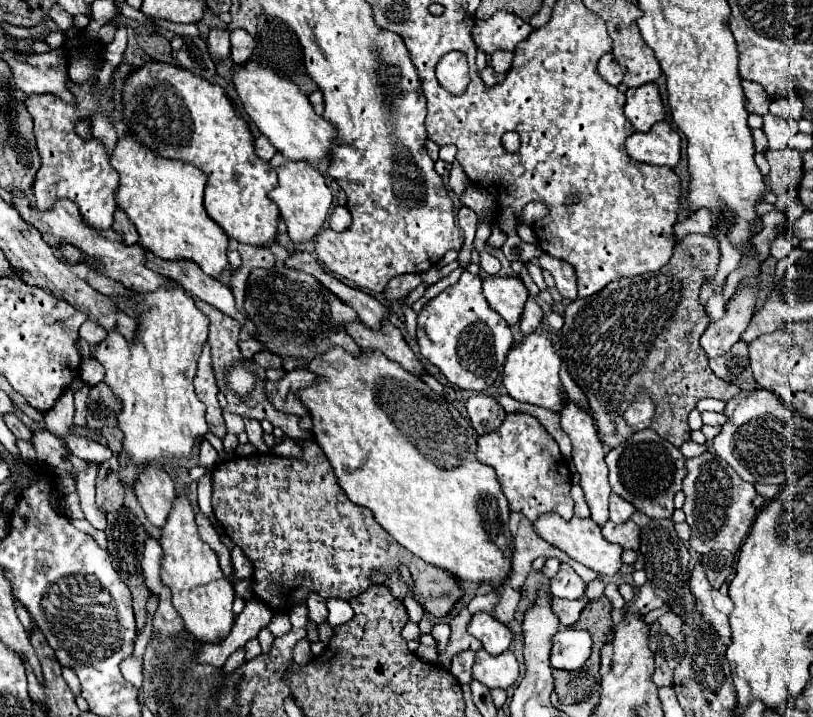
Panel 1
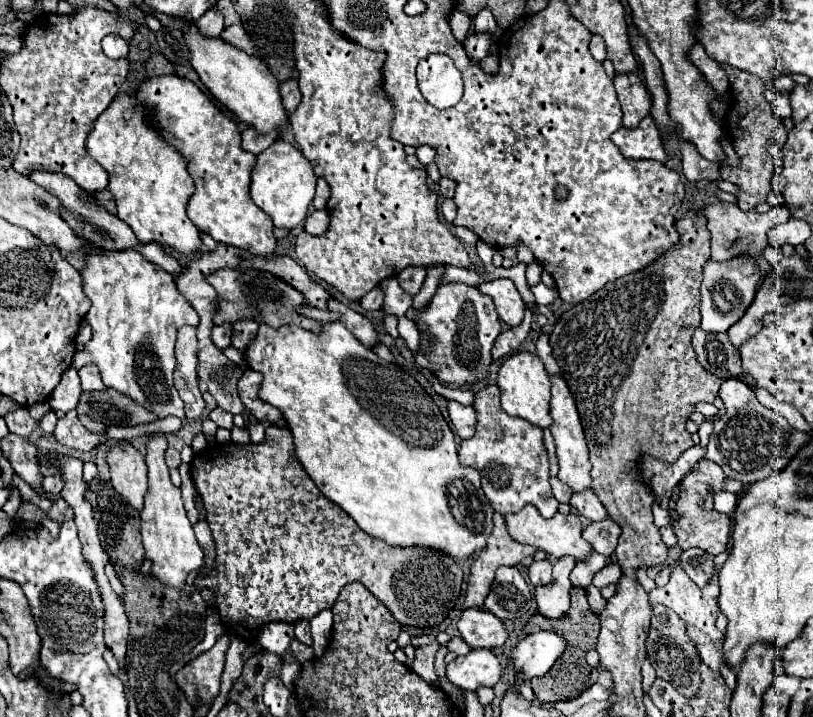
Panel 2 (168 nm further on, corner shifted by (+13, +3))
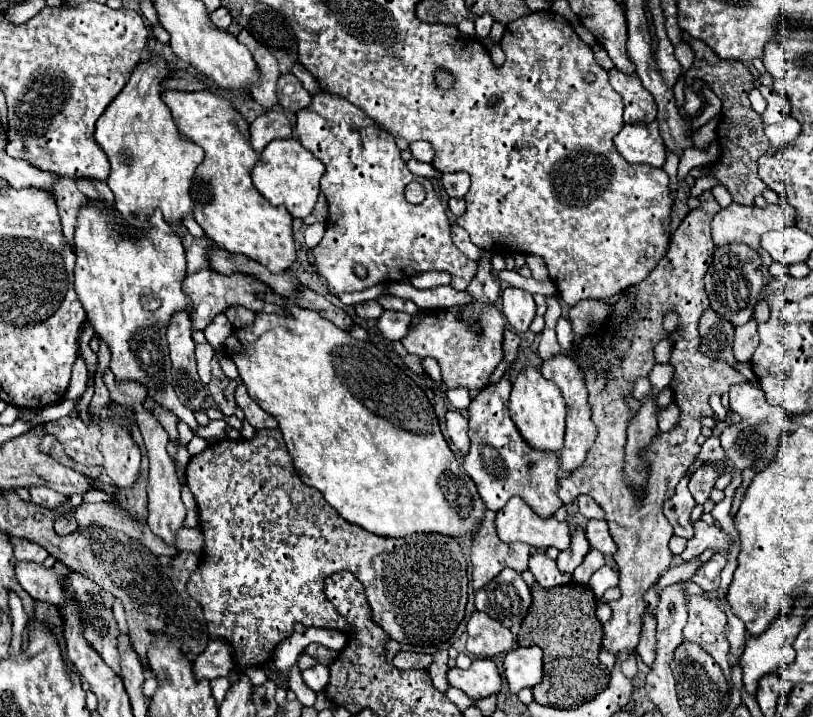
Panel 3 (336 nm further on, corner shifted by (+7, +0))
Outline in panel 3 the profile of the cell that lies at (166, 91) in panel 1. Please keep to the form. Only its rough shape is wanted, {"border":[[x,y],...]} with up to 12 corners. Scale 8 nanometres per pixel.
{"border":[[164,91],[204,149],[194,219],[272,273],[296,259],[292,217],[250,179],[248,123],[212,91]]}

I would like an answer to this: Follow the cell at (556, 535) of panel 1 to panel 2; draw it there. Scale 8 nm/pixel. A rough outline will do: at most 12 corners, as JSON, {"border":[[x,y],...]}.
{"border":[[504,514],[516,542],[580,562],[592,552],[578,514]]}

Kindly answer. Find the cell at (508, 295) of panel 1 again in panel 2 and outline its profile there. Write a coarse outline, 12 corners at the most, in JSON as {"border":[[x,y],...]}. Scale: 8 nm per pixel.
{"border":[[492,280],[478,290],[492,296],[500,320],[518,326],[524,302],[512,280]]}

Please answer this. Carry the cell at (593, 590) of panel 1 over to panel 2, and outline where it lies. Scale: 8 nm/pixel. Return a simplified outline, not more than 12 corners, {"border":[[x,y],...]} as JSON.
{"border":[[590,552],[576,564],[570,580],[588,588],[594,574],[608,564],[606,556]]}

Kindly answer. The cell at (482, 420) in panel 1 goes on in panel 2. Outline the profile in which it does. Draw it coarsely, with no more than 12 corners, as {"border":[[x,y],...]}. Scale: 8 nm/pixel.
{"border":[[448,402],[448,416],[456,434],[474,436],[476,416],[472,406]]}

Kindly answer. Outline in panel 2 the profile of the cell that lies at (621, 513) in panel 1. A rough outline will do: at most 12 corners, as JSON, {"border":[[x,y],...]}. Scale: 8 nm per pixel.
{"border":[[590,490],[574,494],[570,506],[588,520],[608,518]]}

